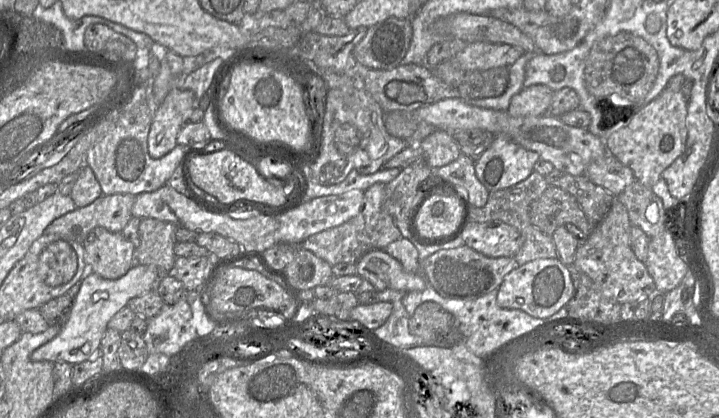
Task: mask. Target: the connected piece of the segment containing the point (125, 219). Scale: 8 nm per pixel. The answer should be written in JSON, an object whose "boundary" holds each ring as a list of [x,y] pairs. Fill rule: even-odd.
{"boundary":[[[102,194],[91,204],[76,208],[74,211],[68,212],[52,221],[46,227],[44,234],[66,236],[79,243],[83,243],[89,232],[96,227],[103,227],[111,232],[121,232],[132,217],[135,197],[133,194]]]}

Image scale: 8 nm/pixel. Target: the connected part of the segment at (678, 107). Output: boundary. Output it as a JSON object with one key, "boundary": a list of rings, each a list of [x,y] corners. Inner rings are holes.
{"boundary":[[[666,90],[631,118],[626,115],[618,116],[617,119],[608,121],[604,128],[611,128],[612,133],[605,141],[606,149],[622,164],[629,167],[635,179],[646,187],[653,187],[662,178],[663,171],[670,166],[685,150],[687,140],[687,101],[682,91]]]}

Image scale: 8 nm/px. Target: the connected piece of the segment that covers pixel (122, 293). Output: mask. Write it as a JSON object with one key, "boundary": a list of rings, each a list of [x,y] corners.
{"boundary":[[[133,265],[126,274],[114,280],[91,273],[83,280],[78,293],[72,299],[72,308],[59,334],[34,350],[31,359],[53,364],[66,362],[70,365],[87,361],[99,350],[109,320],[124,308],[130,299],[151,291],[153,283],[159,277],[159,270],[155,265]]]}

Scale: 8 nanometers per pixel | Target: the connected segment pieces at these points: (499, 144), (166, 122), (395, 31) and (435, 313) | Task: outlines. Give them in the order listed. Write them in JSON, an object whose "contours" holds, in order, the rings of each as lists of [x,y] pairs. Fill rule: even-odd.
{"contours":[[[[497,134],[490,147],[475,162],[475,172],[479,181],[489,190],[496,191],[511,187],[525,180],[534,171],[540,155],[514,142],[505,134]]],[[[173,87],[156,110],[148,134],[148,151],[152,158],[159,159],[177,145],[180,129],[186,124],[195,107],[199,107],[191,90]]],[[[390,17],[371,27],[354,47],[361,69],[392,69],[402,64],[412,40],[411,19]]],[[[427,301],[417,307],[409,320],[409,331],[412,335],[421,337],[425,345],[437,347],[452,347],[461,343],[459,321],[441,305],[433,301]]]]}

